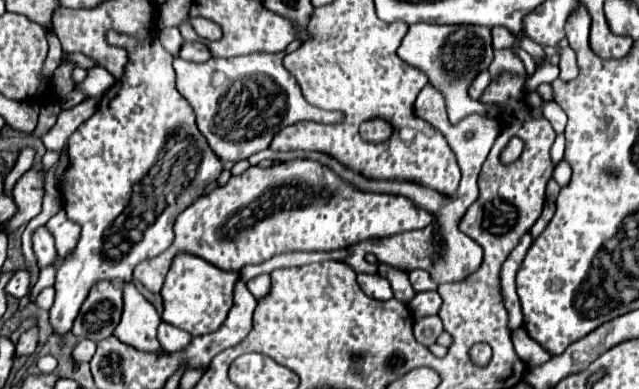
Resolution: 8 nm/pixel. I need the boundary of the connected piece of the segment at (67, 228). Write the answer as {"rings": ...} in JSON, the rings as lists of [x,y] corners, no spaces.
{"rings":[[[62,209],[46,225],[52,231],[52,235],[56,237],[56,251],[58,251],[58,255],[66,257],[74,249],[74,245],[76,245],[76,241],[80,237],[80,227],[74,221],[70,221],[64,215]]]}

